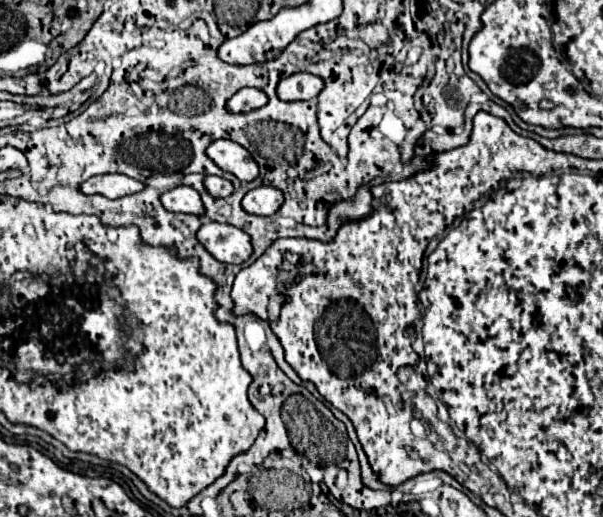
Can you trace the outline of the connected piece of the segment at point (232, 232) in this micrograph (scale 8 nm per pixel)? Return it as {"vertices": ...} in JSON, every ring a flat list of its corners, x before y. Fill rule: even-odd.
{"vertices":[[207,222,199,228,197,238,211,256,225,264,243,264,253,254,251,236,231,224]]}

